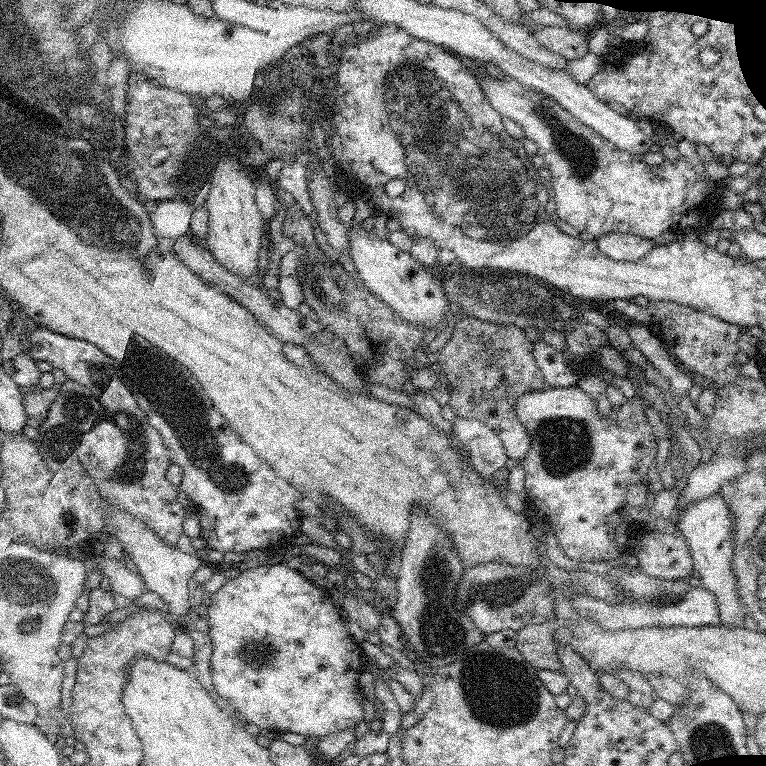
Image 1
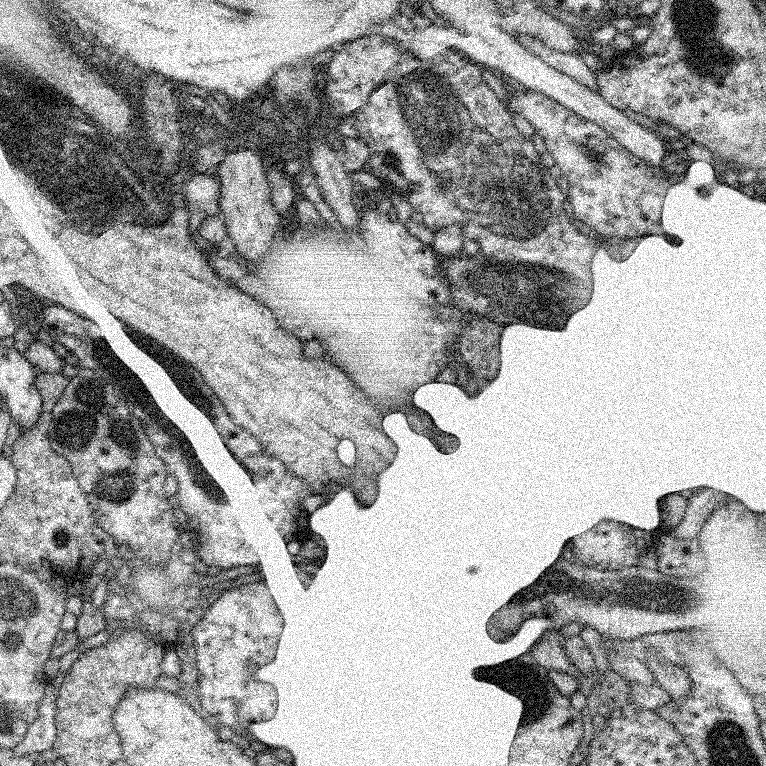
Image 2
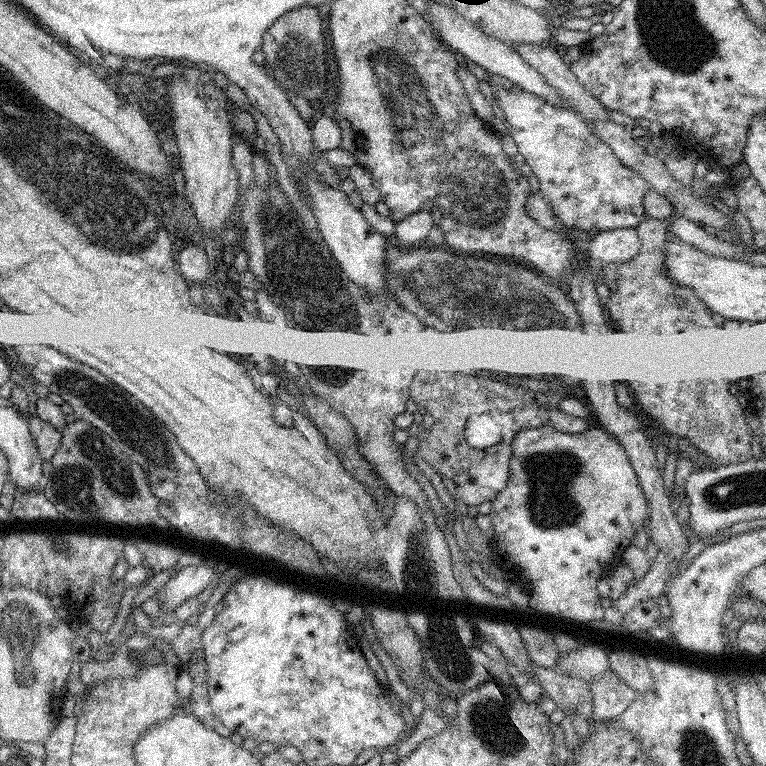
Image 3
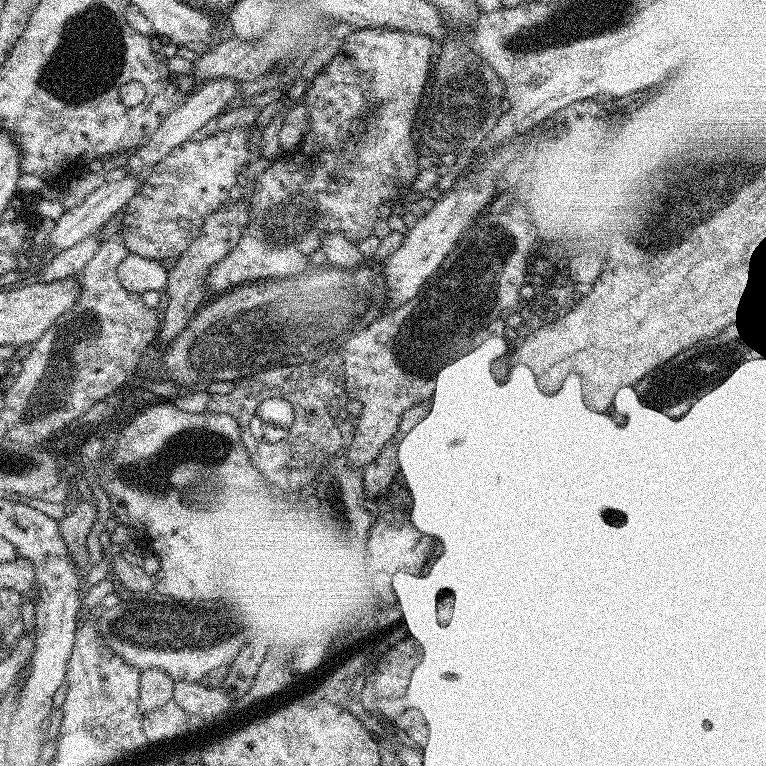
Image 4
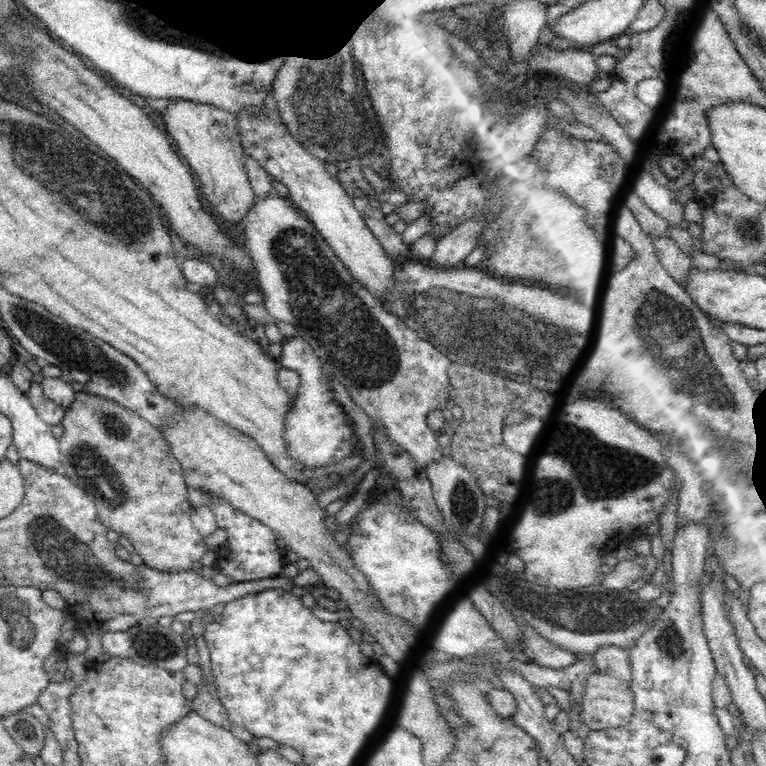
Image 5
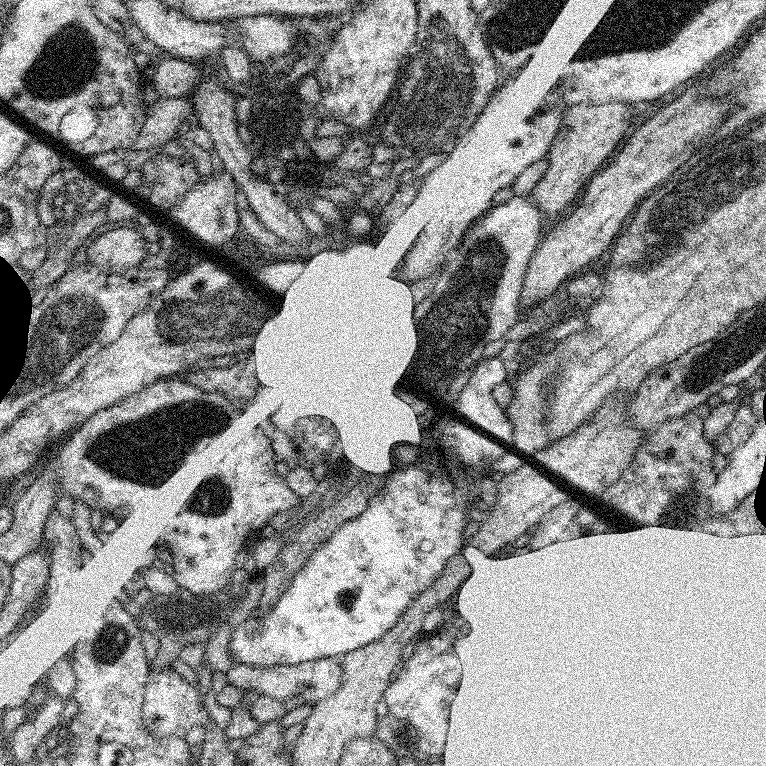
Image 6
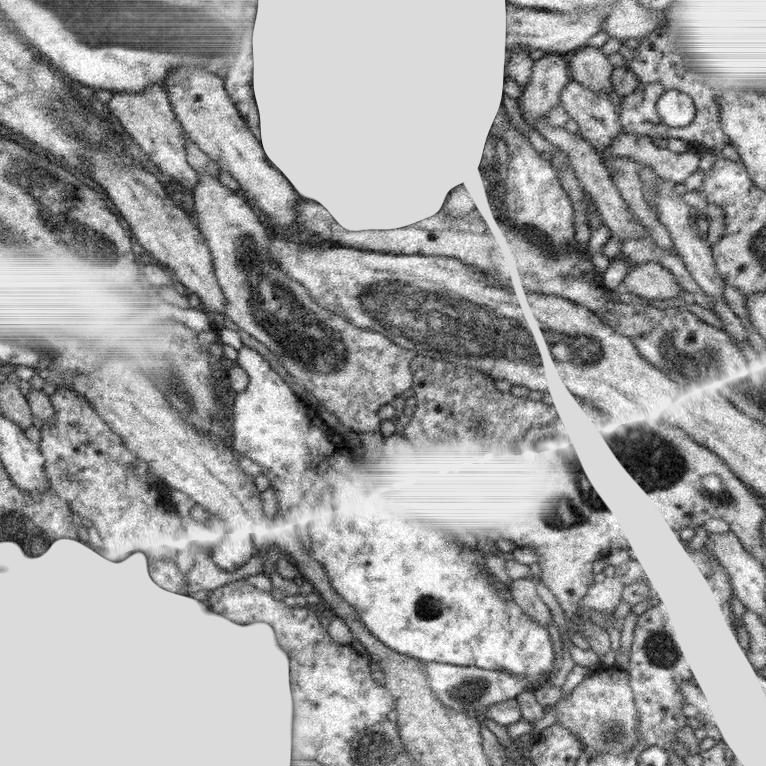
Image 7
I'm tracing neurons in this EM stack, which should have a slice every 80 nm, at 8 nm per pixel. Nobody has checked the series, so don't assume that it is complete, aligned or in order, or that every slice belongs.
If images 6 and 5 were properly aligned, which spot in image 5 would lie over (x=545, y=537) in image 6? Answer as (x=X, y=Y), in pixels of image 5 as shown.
(x=263, y=553)

